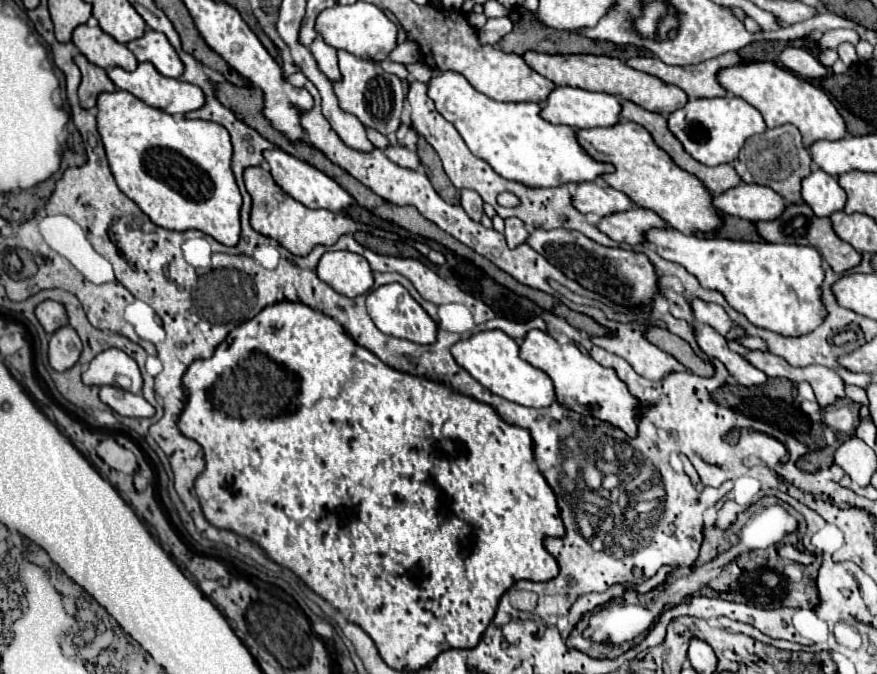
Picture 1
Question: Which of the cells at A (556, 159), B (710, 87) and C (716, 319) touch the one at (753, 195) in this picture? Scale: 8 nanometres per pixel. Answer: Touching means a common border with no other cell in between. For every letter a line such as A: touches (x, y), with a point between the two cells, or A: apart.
A: apart
B: apart
C: apart

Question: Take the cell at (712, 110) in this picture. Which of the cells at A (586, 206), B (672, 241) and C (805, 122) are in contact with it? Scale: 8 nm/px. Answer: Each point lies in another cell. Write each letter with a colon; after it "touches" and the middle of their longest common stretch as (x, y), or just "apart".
A: apart
B: apart
C: touches (751, 105)

